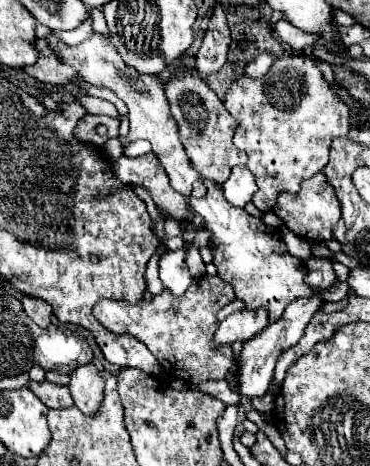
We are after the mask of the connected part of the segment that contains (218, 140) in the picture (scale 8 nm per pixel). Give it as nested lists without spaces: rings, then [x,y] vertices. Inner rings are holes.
[[[179,66],[175,76],[165,84],[165,96],[169,98],[171,114],[179,124],[181,142],[203,178],[223,184],[229,178],[233,166],[247,164],[247,154],[233,146],[233,130],[237,130],[235,118],[225,110],[219,96],[201,80],[195,68]]]

